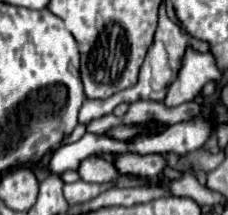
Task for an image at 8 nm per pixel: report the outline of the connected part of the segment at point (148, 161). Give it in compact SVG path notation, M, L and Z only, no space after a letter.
M124 153L124 155L116 155L114 165L122 175L136 175L154 185L154 183L160 183L160 175L166 163L160 155Z

